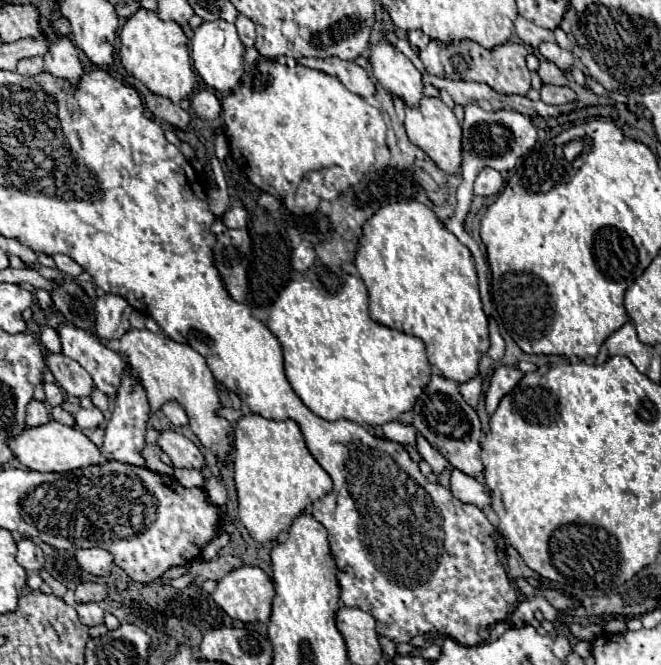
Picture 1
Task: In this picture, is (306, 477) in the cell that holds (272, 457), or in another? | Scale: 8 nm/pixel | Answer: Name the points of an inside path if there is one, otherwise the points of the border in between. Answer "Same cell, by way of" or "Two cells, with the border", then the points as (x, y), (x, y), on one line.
Same cell, by way of (286, 470)

